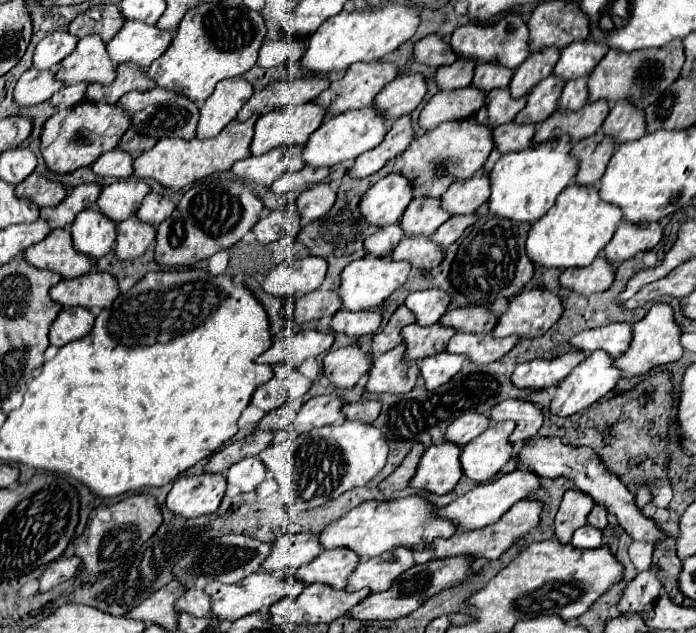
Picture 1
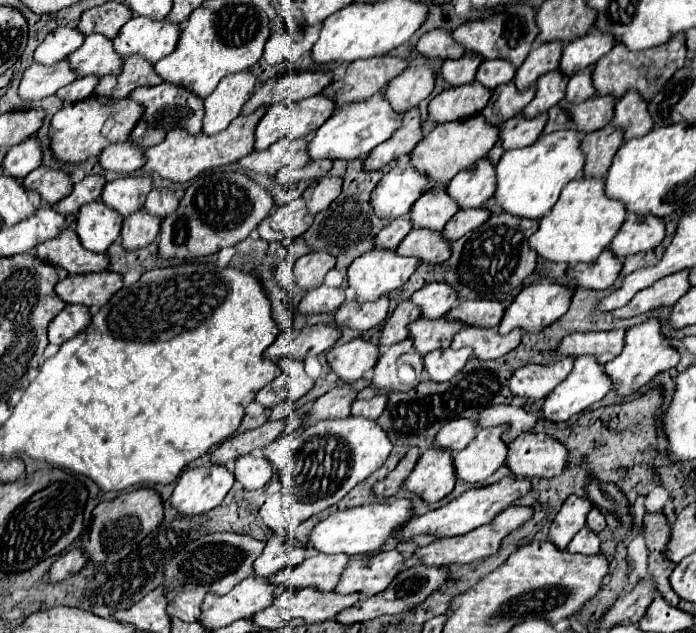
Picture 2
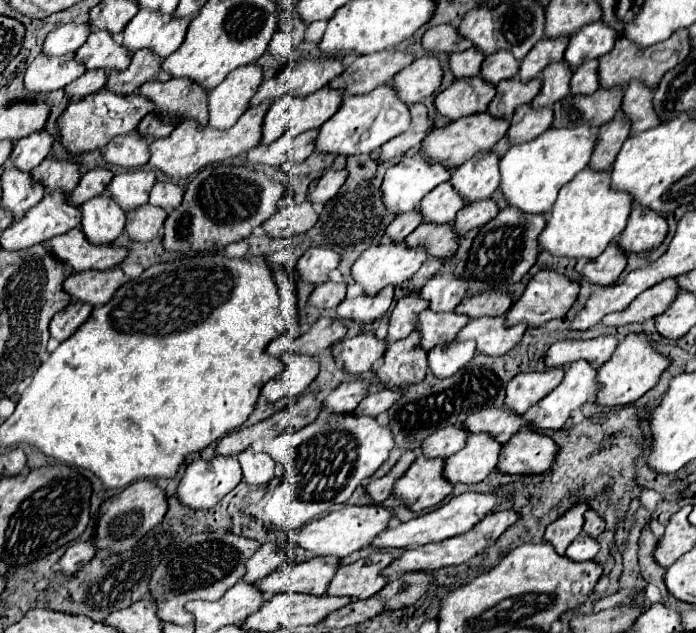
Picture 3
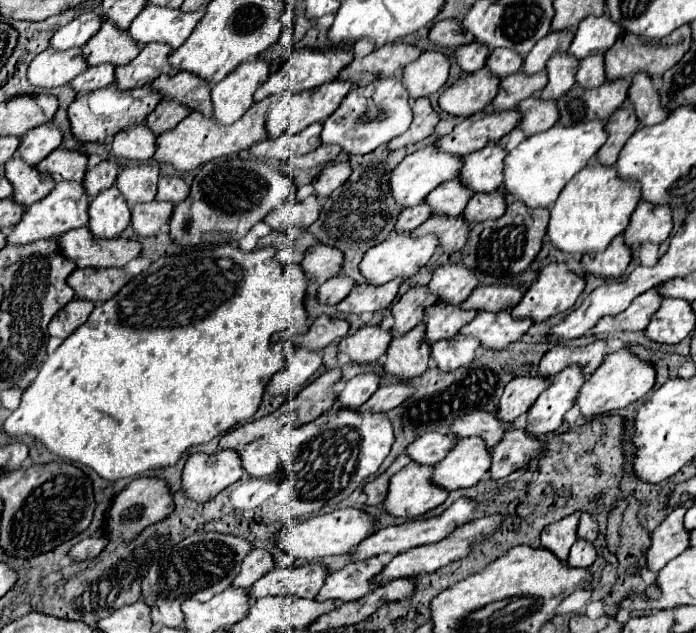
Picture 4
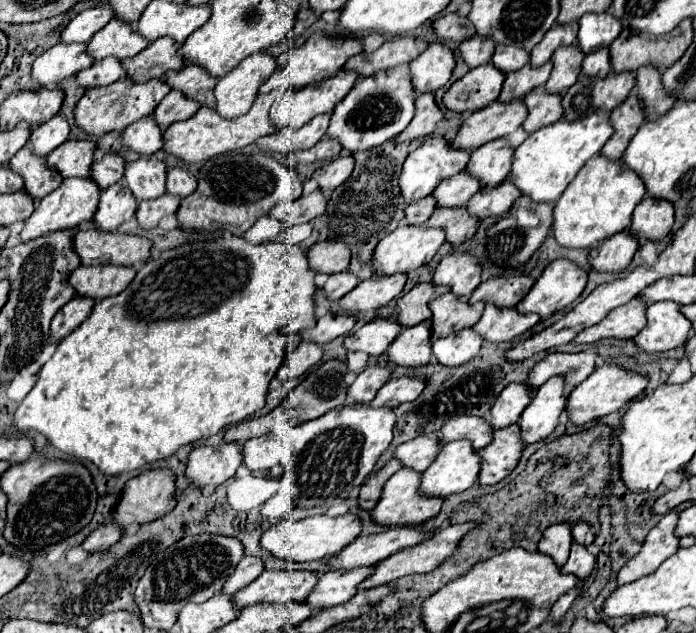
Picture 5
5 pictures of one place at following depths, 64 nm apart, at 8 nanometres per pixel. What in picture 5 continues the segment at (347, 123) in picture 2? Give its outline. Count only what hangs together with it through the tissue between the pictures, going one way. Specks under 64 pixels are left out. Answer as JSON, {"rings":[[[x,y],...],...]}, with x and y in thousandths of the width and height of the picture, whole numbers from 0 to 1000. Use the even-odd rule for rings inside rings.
{"rings":[[[575,101],[555,114],[540,114],[529,123],[514,123],[497,155],[483,164],[468,215],[480,215],[480,221],[489,221],[489,227],[503,240],[546,231],[555,221],[572,215],[589,196],[598,177],[595,155],[598,145],[586,101]]]}

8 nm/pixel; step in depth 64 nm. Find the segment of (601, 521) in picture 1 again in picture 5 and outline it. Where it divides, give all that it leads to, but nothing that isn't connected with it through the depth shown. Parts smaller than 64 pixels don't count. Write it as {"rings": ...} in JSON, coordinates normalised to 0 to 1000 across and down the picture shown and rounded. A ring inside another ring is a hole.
{"rings":[[[830,825],[830,828],[825,828],[825,834],[822,834],[822,850],[825,850],[828,859],[848,863],[851,853],[853,853],[853,844],[851,844],[851,837],[848,837],[848,831],[845,831],[842,825]]]}

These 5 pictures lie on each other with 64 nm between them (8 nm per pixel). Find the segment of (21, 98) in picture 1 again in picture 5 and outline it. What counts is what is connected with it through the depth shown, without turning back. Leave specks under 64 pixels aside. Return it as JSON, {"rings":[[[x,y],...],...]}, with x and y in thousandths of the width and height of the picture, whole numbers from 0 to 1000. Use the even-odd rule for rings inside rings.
{"rings":[[[86,66],[52,92],[46,104],[46,123],[63,139],[78,139],[92,123],[112,117],[132,101],[135,92],[124,82],[124,70]]]}

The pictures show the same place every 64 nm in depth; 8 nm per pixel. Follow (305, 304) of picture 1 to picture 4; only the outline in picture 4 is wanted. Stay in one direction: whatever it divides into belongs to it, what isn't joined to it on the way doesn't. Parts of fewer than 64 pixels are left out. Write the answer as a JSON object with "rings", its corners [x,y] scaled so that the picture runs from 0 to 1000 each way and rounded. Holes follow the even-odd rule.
{"rings":[[[480,436],[474,442],[468,442],[460,458],[457,458],[457,474],[463,480],[486,480],[489,474],[494,474],[503,458],[509,455],[511,445],[506,445],[500,436]]]}

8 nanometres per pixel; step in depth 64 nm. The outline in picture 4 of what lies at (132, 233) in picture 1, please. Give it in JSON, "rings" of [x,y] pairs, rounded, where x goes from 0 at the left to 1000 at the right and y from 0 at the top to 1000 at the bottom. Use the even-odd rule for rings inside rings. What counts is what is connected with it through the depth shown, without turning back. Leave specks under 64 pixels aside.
{"rings":[[[210,319],[210,322],[193,322],[190,325],[190,360],[201,376],[221,373],[230,357],[247,341],[250,322],[247,319]]]}

